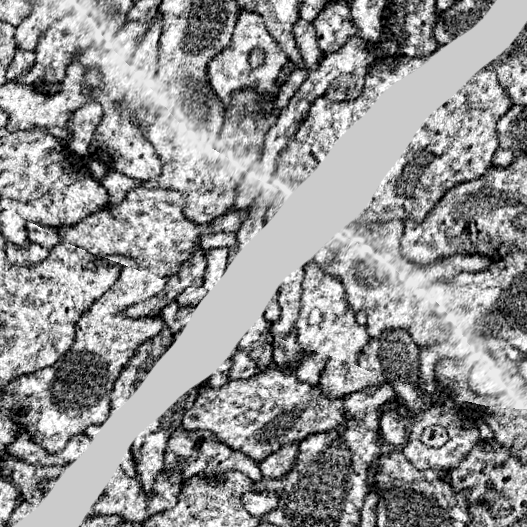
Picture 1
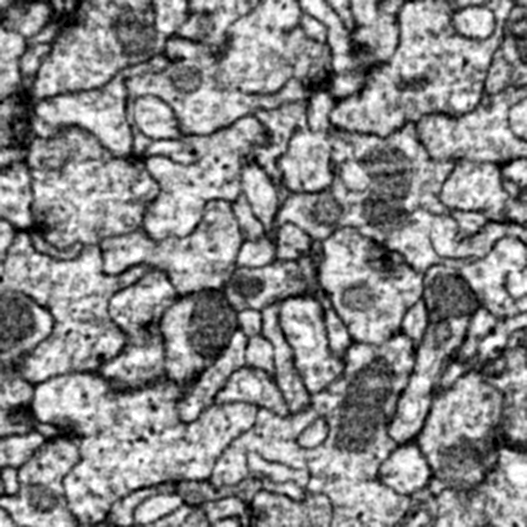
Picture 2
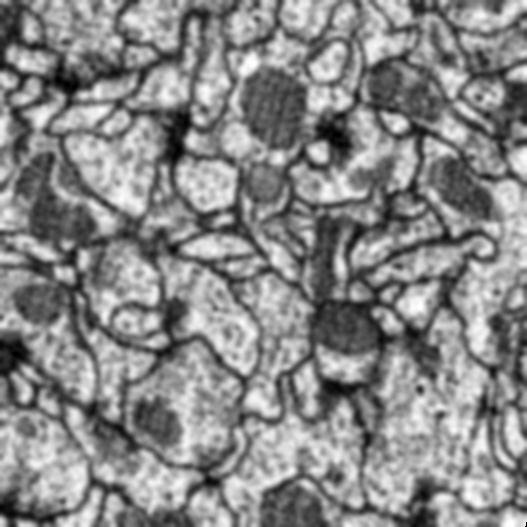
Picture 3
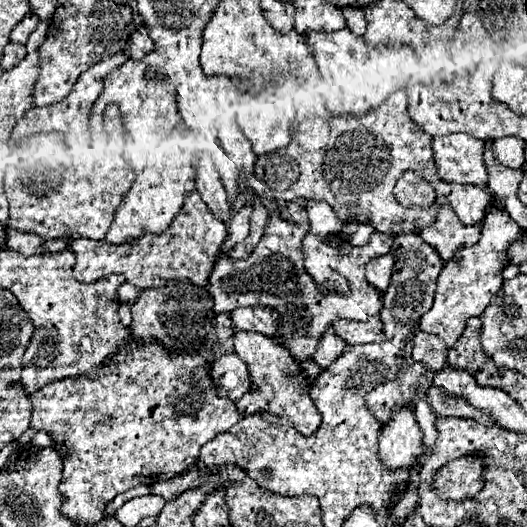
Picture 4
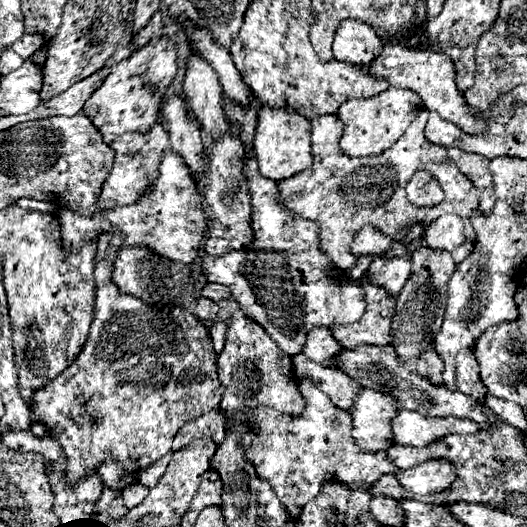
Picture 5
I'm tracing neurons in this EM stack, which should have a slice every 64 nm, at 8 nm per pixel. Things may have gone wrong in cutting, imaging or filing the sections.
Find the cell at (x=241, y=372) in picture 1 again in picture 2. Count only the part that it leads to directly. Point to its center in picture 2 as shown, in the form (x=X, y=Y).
(x=250, y=321)

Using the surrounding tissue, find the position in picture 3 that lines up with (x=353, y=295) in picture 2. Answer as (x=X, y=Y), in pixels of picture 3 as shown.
(x=356, y=182)

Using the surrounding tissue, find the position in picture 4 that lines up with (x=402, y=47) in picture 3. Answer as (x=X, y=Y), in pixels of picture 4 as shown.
(x=452, y=266)

